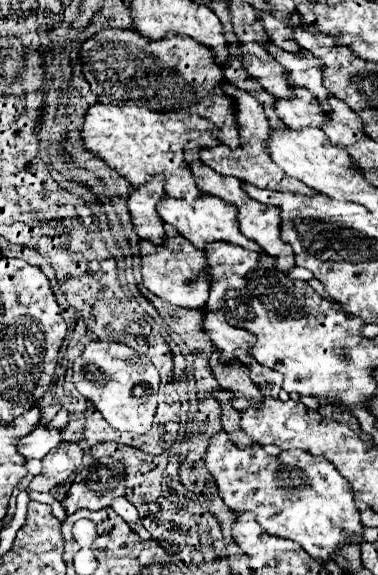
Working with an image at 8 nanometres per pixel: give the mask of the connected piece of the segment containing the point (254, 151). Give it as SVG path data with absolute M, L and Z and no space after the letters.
M225 82L225 96L233 96L233 104L237 104L237 128L241 132L241 148L231 150L229 146L215 146L215 148L201 148L201 160L211 166L215 172L223 174L223 176L235 176L239 180L247 180L251 184L255 184L257 188L269 188L269 190L283 190L281 188L281 180L285 174L279 172L279 166L263 152L265 148L265 138L269 136L271 128L269 122L263 114L263 106L245 90L235 88L233 84Z

